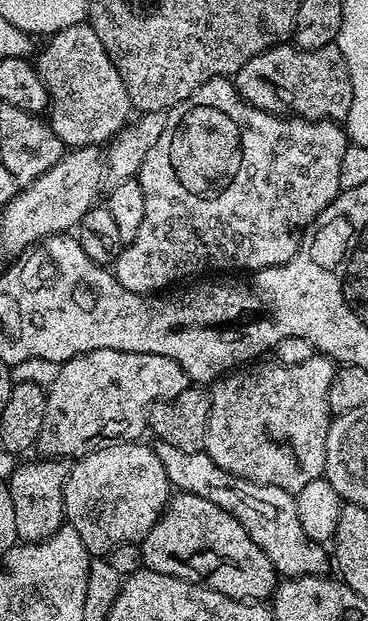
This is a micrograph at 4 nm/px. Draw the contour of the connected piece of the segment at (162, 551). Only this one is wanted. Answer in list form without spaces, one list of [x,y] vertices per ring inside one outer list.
[[[175,492],[166,502],[166,512],[154,524],[152,531],[148,531],[140,548],[145,568],[191,581],[194,585],[205,585],[207,589],[214,589],[220,595],[228,595],[237,601],[262,603],[273,598],[278,588],[280,574],[274,570],[272,559],[260,551],[248,531],[244,531],[244,527],[240,527],[240,523],[228,511],[216,507],[216,503],[208,499],[200,499],[200,495]]]

